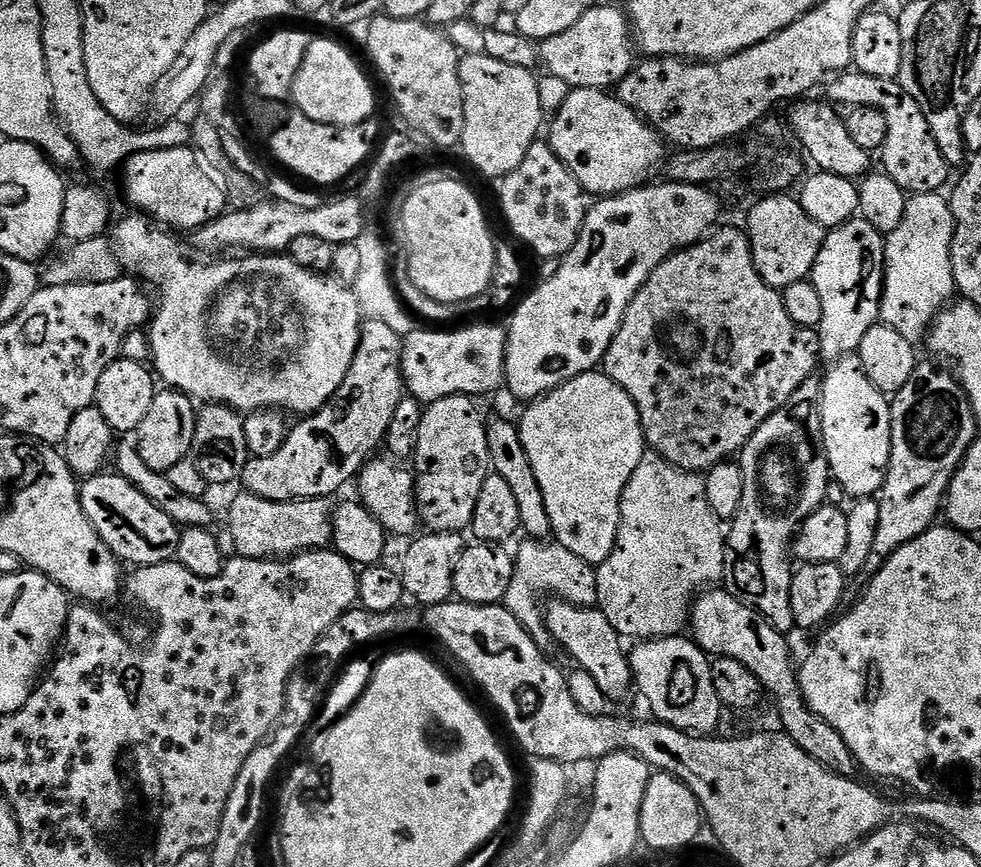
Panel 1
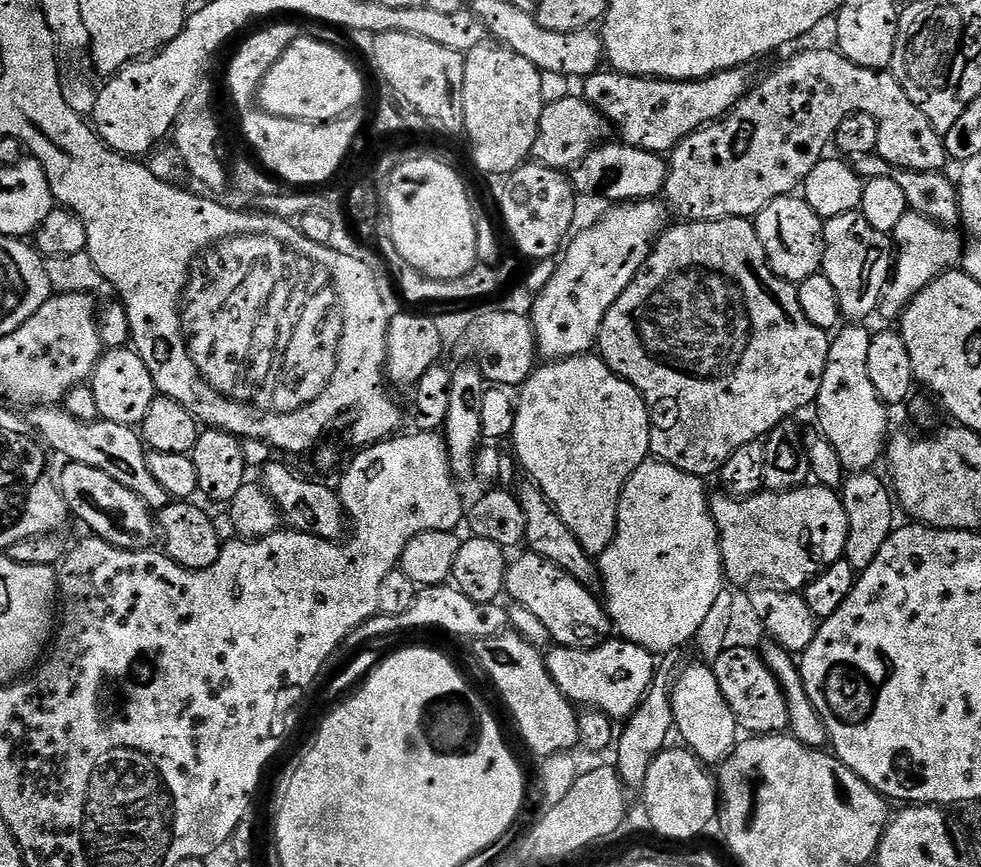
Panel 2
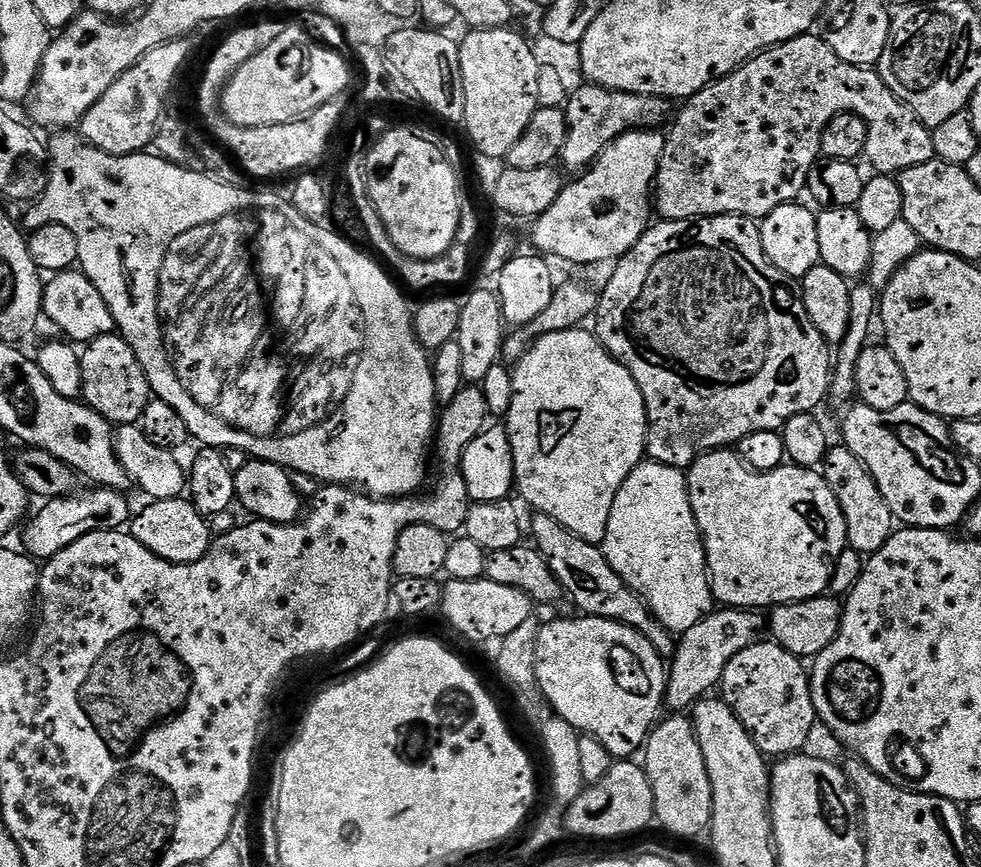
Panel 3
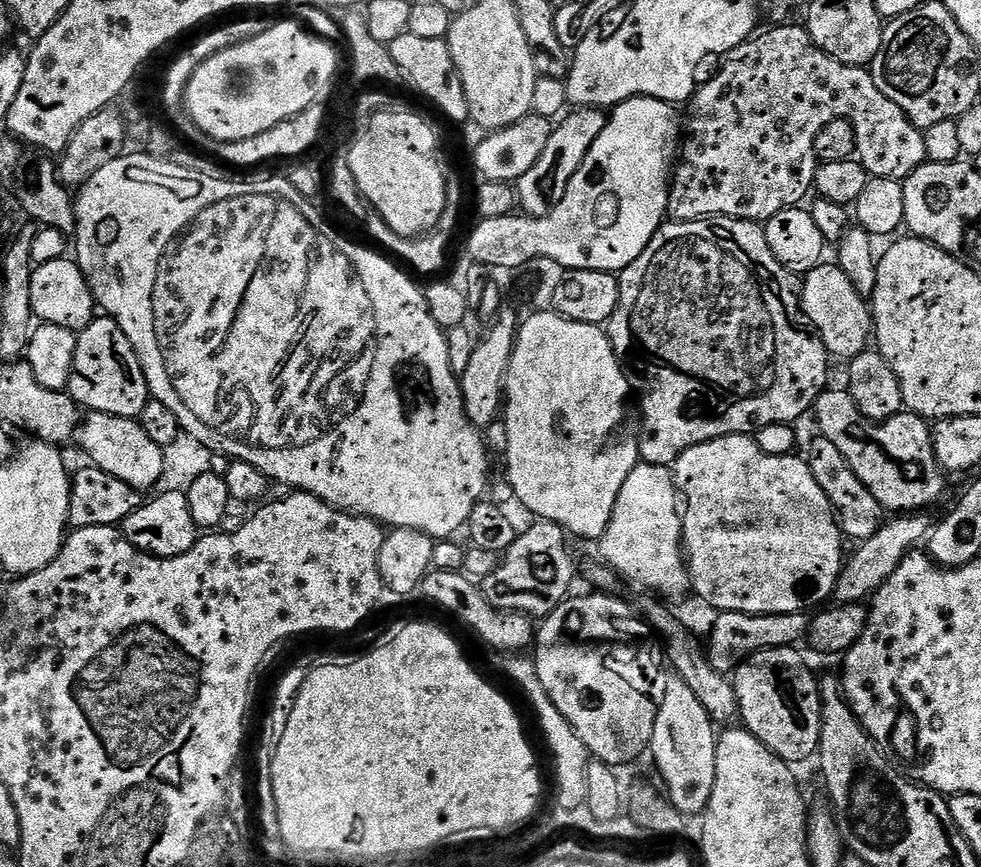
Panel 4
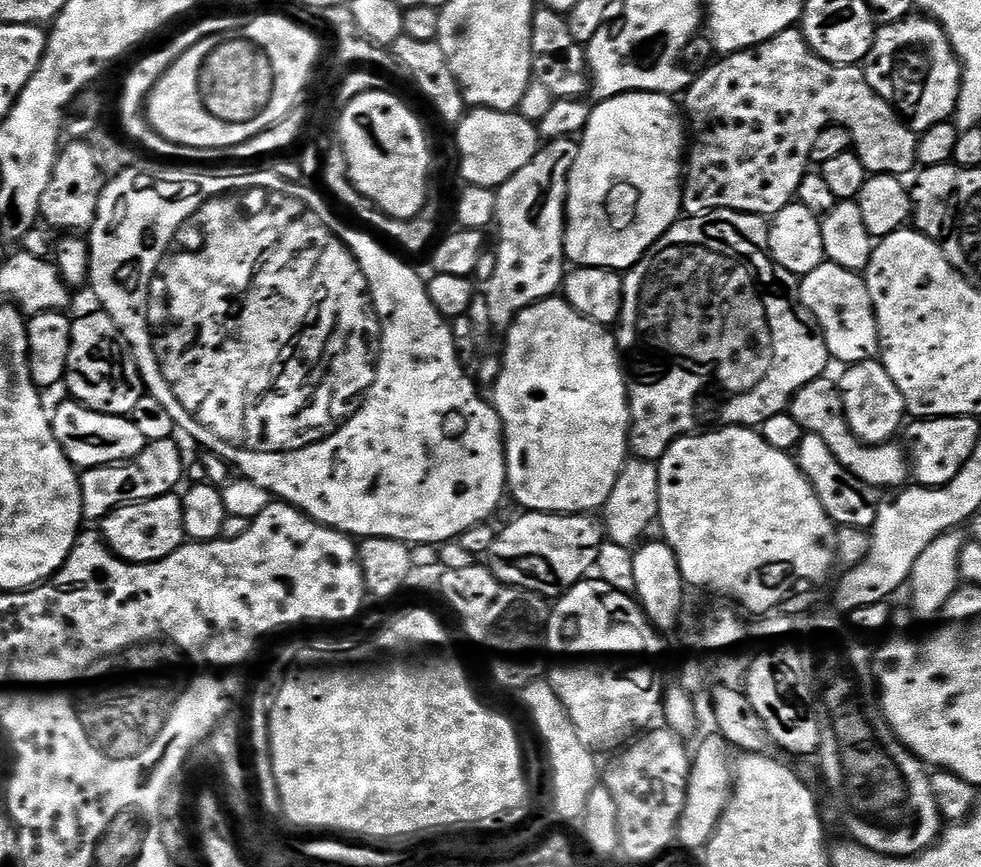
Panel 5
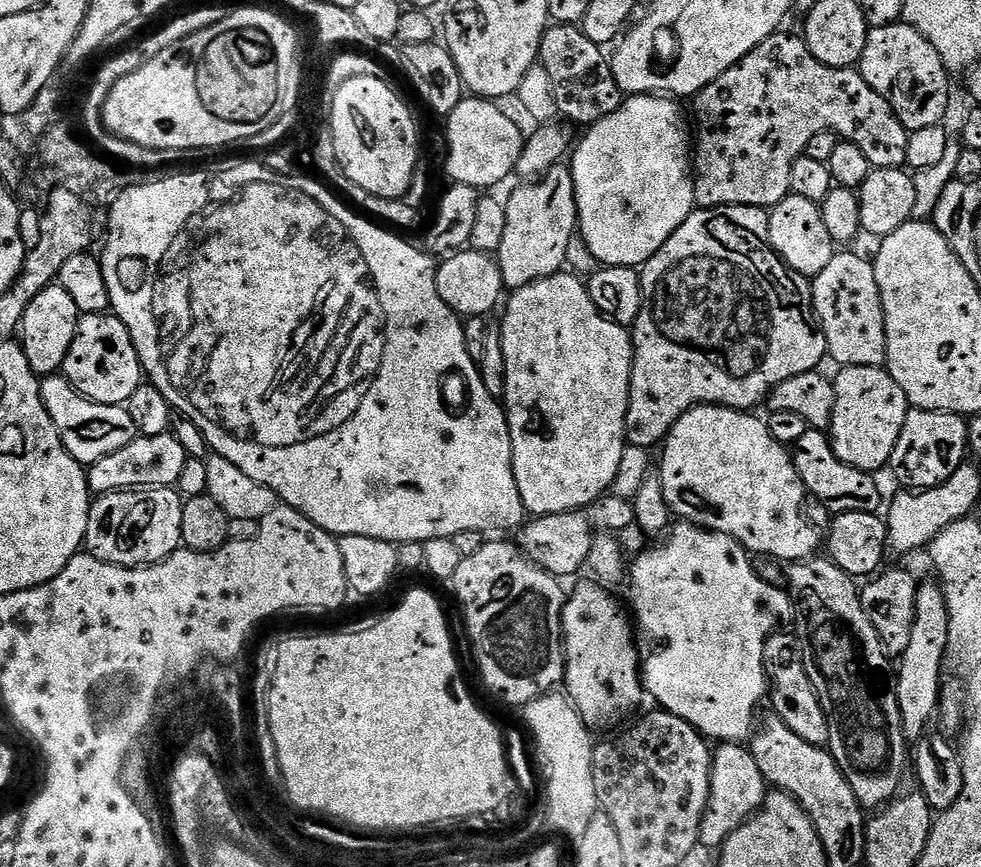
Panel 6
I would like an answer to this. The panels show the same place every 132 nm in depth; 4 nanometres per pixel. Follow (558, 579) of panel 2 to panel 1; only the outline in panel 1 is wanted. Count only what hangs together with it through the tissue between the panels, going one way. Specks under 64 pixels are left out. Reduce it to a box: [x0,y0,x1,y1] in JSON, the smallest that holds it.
[542,598,633,701]

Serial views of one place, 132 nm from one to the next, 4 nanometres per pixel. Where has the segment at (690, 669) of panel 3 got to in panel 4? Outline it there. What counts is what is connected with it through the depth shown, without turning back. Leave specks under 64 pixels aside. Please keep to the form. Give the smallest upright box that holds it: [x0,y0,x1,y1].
[706,612,810,674]

